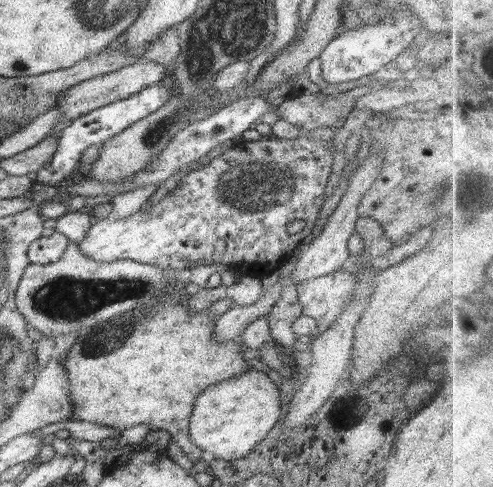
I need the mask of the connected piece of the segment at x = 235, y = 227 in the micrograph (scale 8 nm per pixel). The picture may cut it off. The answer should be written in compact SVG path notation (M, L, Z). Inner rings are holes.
M317 128L317 130L311 130L311 132L302 132L299 138L295 140L278 139L277 137L265 138L254 142L245 142L234 145L231 149L225 151L225 153L216 156L214 160L211 160L210 164L201 168L201 170L194 170L187 174L182 180L180 185L176 186L173 191L169 191L165 197L163 197L151 213L143 215L141 210L129 218L107 218L99 222L93 222L90 229L85 236L85 240L78 244L81 253L85 257L98 260L99 262L113 262L114 260L134 260L141 264L154 264L162 266L164 269L177 269L181 272L186 272L190 268L190 262L197 264L213 264L219 262L219 264L226 264L233 268L235 271L244 272L247 276L255 276L262 279L268 275L277 273L280 266L283 266L294 255L295 250L300 246L301 242L314 230L316 221L318 220L319 211L323 204L323 193L325 186L332 172L333 158L332 148L329 146L329 142L333 142L334 137L338 130L335 128ZM293 220L303 220L305 227L301 232L296 234L287 233L287 224L293 222Z

